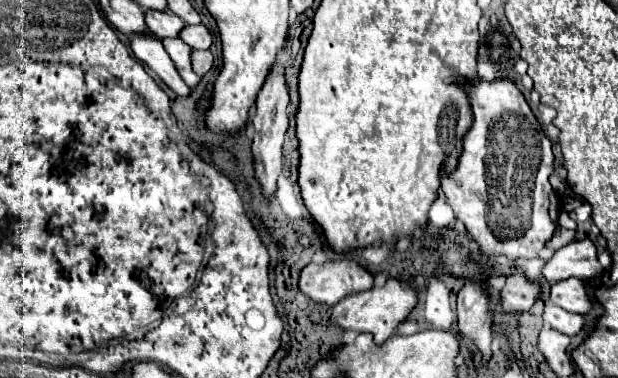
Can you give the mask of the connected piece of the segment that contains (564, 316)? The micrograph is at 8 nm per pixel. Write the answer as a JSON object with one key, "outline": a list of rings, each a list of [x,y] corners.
{"outline":[[[545,304],[543,322],[549,328],[559,330],[561,334],[567,334],[567,336],[575,336],[583,328],[583,318],[579,314],[567,312],[567,310],[563,310],[563,308],[555,306],[555,304]]]}

